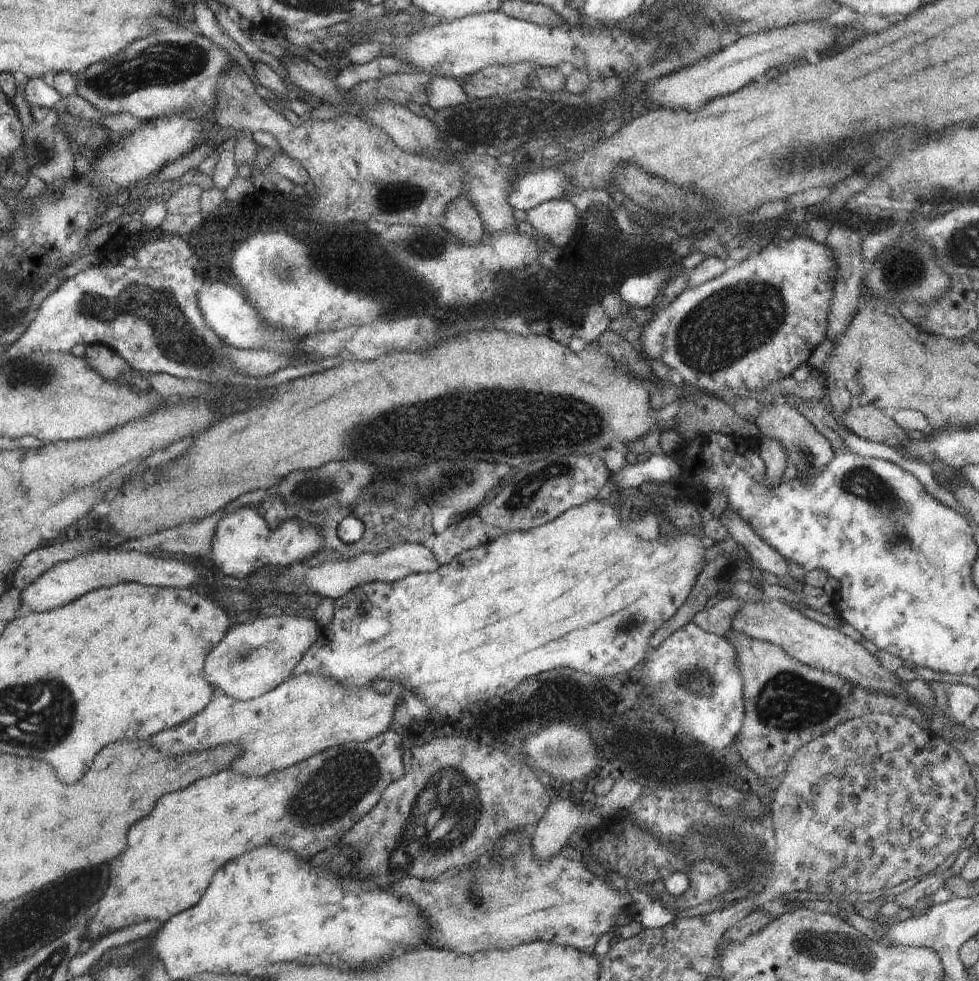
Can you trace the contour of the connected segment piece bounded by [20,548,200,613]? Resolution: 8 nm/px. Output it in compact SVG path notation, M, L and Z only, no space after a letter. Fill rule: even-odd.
M112 548L109 551L82 553L69 561L55 564L52 568L45 570L32 584L20 590L20 598L22 604L26 604L32 613L43 613L70 604L100 586L114 586L118 582L188 588L200 582L200 576L196 573L194 566L178 559L164 560L135 550L121 551L119 548Z

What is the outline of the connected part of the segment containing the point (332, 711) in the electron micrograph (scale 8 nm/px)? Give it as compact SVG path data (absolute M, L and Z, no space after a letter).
M302 674L298 676L290 676L287 681L284 681L280 686L273 688L270 692L264 693L262 696L254 697L253 699L247 701L239 701L232 697L227 697L222 693L214 692L213 697L210 699L210 702L206 705L206 708L195 714L189 721L183 722L174 728L161 730L159 733L156 733L152 738L150 738L150 746L154 746L154 749L160 751L165 757L177 757L178 755L187 755L190 753L201 753L202 751L207 751L208 749L213 749L214 747L226 745L235 745L238 747L239 753L237 757L231 762L230 771L236 770L238 774L244 774L244 776L264 776L269 775L270 772L276 772L279 770L284 770L284 768L290 768L299 762L309 759L311 756L320 754L326 749L340 746L349 743L349 742L366 742L379 734L385 733L389 730L390 723L392 721L392 716L394 714L394 708L396 703L403 699L402 693L408 693L412 695L412 692L408 692L408 687L400 686L397 683L394 683L392 690L388 695L380 695L373 689L353 689L350 693L345 691L339 682L336 682L334 679L323 677L322 675L311 675L311 674Z

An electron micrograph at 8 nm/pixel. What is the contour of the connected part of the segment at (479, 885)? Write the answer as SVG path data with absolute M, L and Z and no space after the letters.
M528 827L524 830L520 828L520 832L516 834L521 836L520 842L523 842L519 852L498 867L469 869L443 882L405 878L386 887L382 886L387 893L413 902L418 907L429 923L425 936L428 946L424 947L455 951L459 955L473 955L493 950L510 950L520 945L544 941L572 947L594 956L594 947L599 938L616 931L618 916L633 902L628 891L622 894L614 888L608 876L594 875L584 863L580 864L582 850L576 850L567 844L555 857L545 861L546 864L540 864L531 847L531 830Z

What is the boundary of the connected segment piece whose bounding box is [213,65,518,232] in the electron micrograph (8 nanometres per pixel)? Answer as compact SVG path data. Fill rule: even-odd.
M230 65L227 71L224 71L219 76L219 81L217 82L217 87L215 90L215 112L213 114L214 122L219 124L221 128L230 128L236 132L240 131L248 131L250 133L253 132L268 132L268 134L272 134L274 138L276 138L278 144L281 146L282 151L286 153L288 156L291 156L293 159L296 159L304 168L304 173L312 179L312 184L314 184L315 193L319 198L324 198L324 202L320 202L320 204L324 204L322 208L324 208L324 214L328 216L328 218L332 218L334 222L348 222L348 220L362 220L362 222L366 222L366 220L370 220L370 218L374 218L378 220L378 222L382 222L382 224L386 225L406 225L406 226L425 226L431 228L434 225L443 225L444 223L444 214L447 207L447 204L455 199L460 193L466 193L471 200L471 203L475 206L475 209L478 211L480 218L482 219L483 225L485 226L486 231L518 231L515 226L515 219L512 216L512 207L508 202L509 188L513 183L513 180L516 178L516 166L512 165L508 168L508 163L510 160L506 159L495 159L491 158L483 151L470 152L470 154L455 154L455 160L452 163L441 163L440 161L435 160L435 155L431 155L431 158L424 157L423 155L415 155L406 151L403 151L399 146L396 146L396 143L381 129L378 128L375 124L372 124L370 121L366 120L366 118L361 118L358 115L349 115L345 114L344 116L340 116L339 118L328 120L328 121L318 121L318 120L309 120L307 118L302 119L304 121L302 126L293 126L290 121L284 117L284 115L279 114L274 109L270 108L266 102L265 96L260 96L255 90L255 84L250 81L250 77L246 75L243 71L242 67L239 65Z

